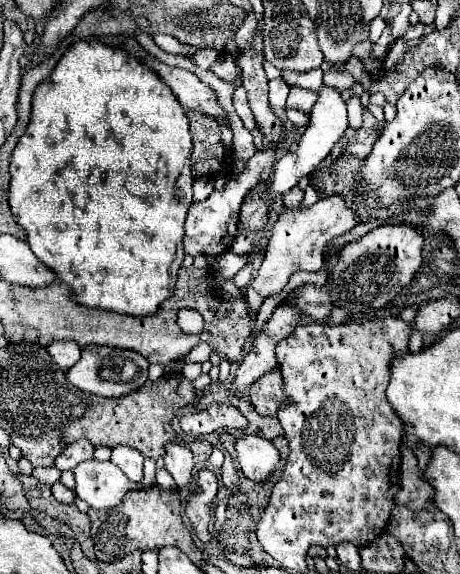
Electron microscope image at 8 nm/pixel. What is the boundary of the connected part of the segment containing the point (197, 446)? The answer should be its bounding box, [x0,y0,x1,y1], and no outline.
[184,441,212,463]

